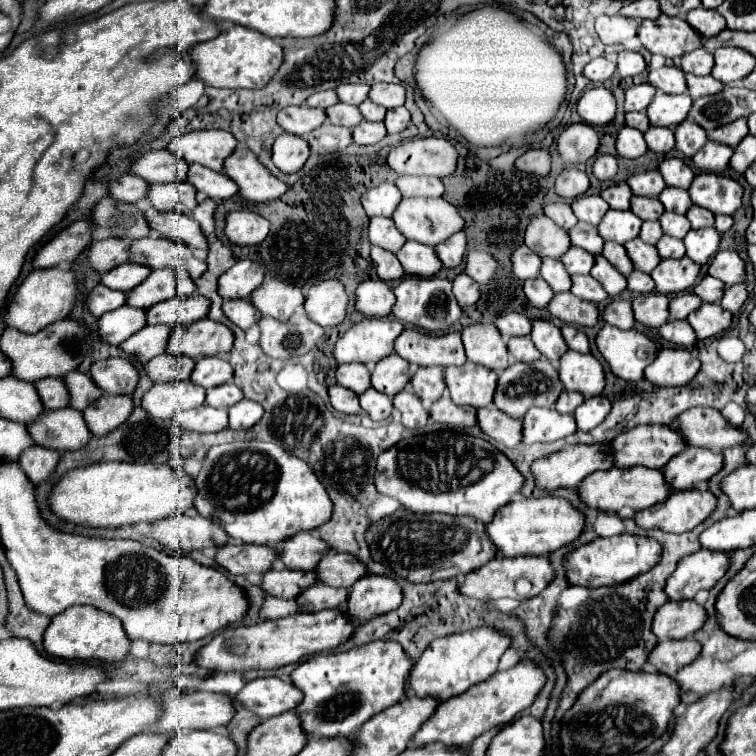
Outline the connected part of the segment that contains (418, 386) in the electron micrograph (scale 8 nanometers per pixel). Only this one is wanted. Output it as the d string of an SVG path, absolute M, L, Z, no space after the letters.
M440 366L418 368L414 372L410 384L412 384L416 396L422 400L422 404L424 406L430 406L446 390L446 384L444 384L444 368L440 368Z

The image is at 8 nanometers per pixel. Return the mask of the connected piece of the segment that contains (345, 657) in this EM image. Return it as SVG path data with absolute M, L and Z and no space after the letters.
M392 640L370 642L338 654L318 654L302 662L290 674L290 680L304 692L304 700L296 708L300 710L302 728L308 736L348 736L358 732L360 724L406 696L408 672L412 672L412 660Z

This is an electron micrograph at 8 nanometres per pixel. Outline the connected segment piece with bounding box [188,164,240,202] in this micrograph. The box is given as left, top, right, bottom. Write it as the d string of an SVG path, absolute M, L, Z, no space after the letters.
M190 164L188 182L192 182L198 192L206 194L212 200L220 200L220 202L224 202L240 192L240 188L236 188L236 184L232 184L232 180L228 180L228 176L224 176L224 172L216 172L216 170L204 168L200 164Z

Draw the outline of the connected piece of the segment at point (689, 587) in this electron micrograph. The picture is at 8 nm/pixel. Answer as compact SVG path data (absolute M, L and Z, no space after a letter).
M698 550L678 562L676 572L666 582L670 600L694 598L698 590L710 590L730 568L732 560L726 552Z

